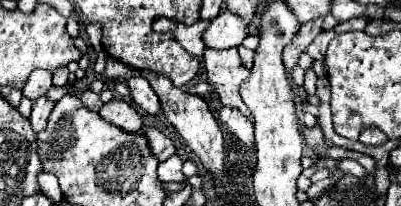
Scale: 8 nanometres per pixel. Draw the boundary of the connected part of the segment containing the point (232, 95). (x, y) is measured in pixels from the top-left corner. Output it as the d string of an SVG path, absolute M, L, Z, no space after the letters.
M205 49L203 55L205 67L207 67L207 75L209 81L215 85L215 91L219 93L219 99L225 107L235 107L239 109L249 121L251 119L251 111L245 107L239 87L249 79L249 71L243 67L237 49L225 49L225 51L213 51L213 49Z

